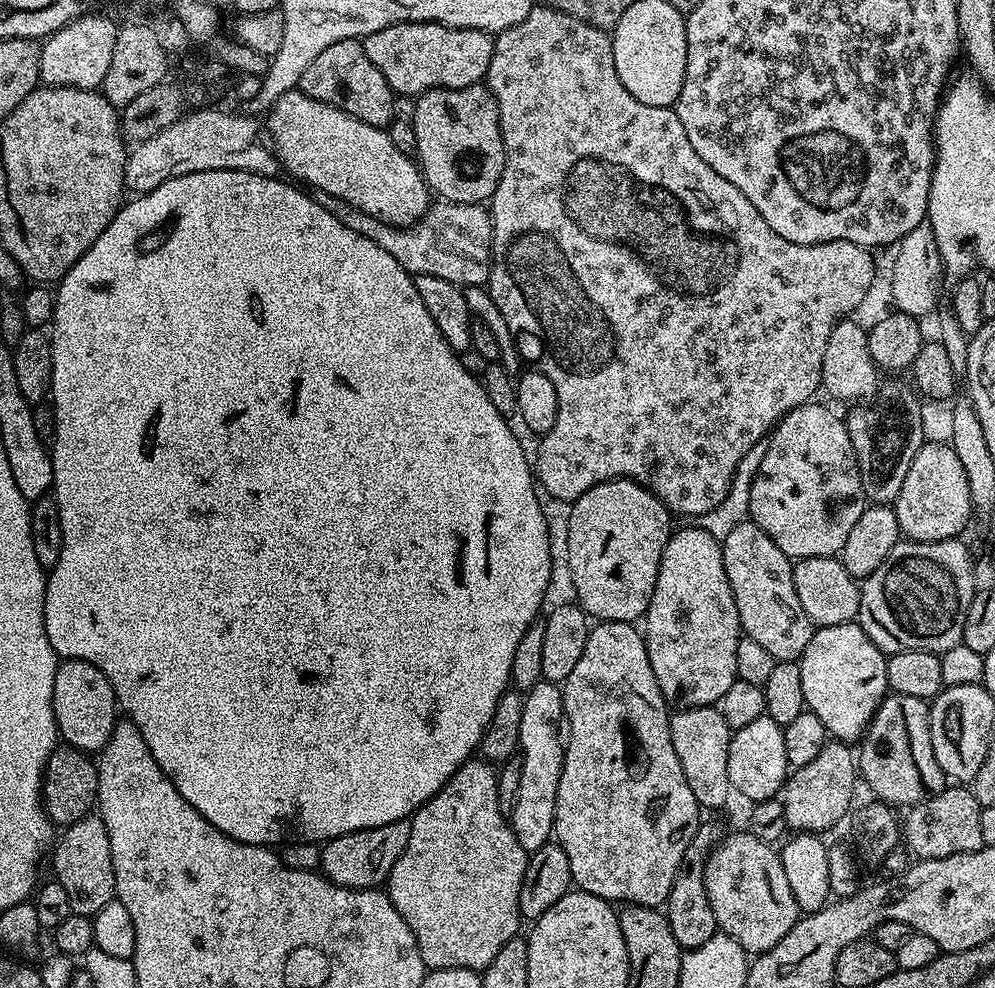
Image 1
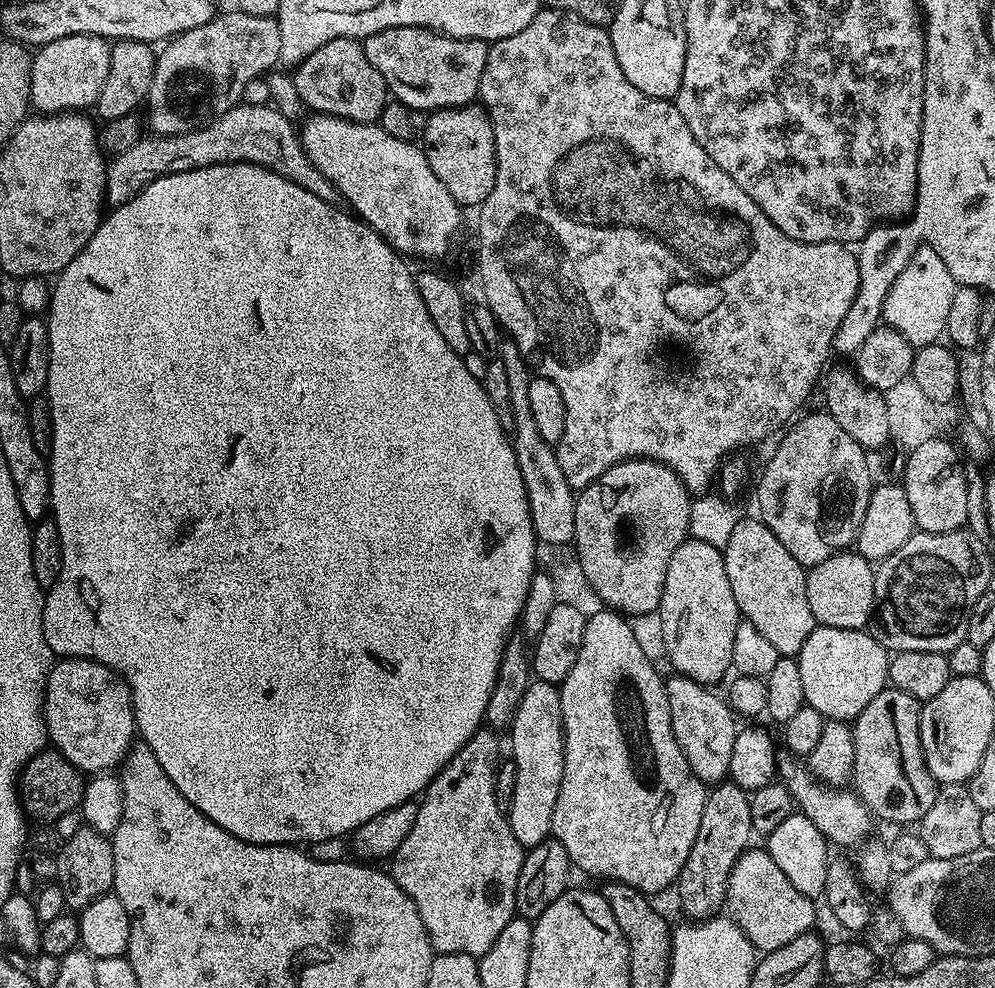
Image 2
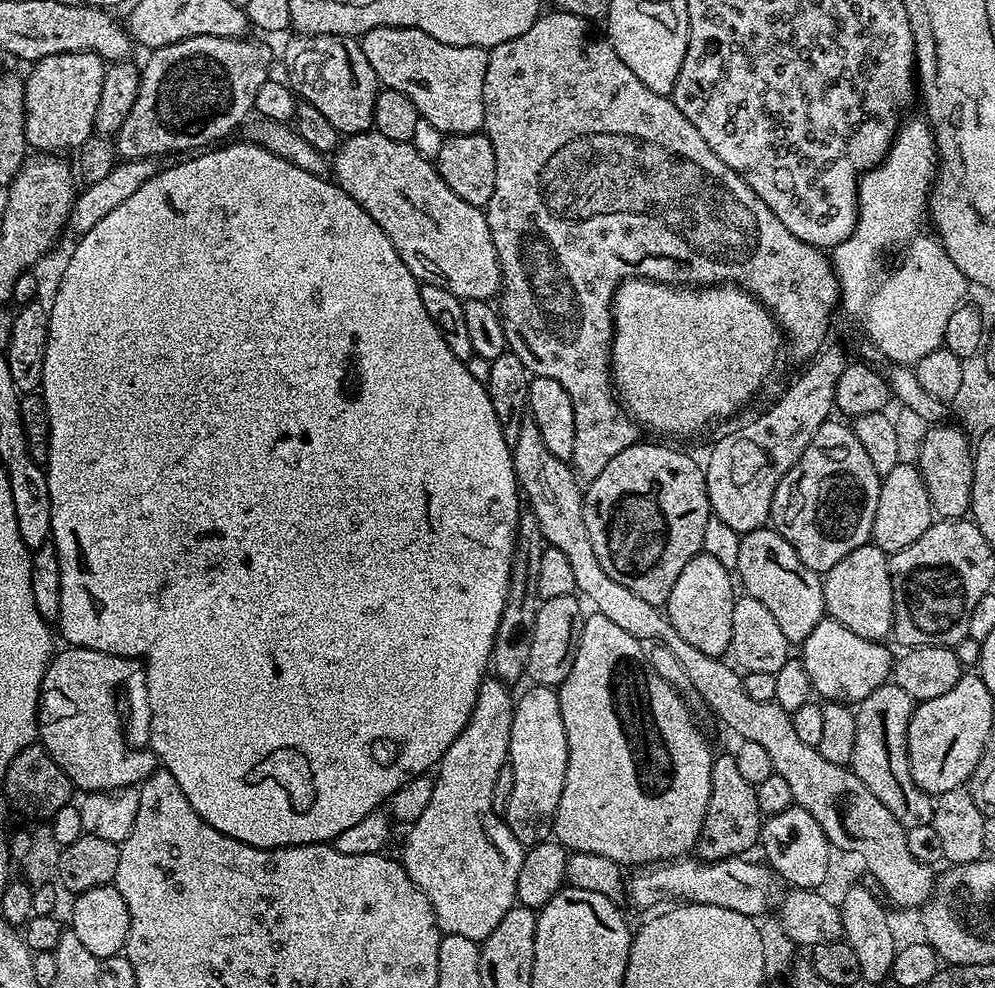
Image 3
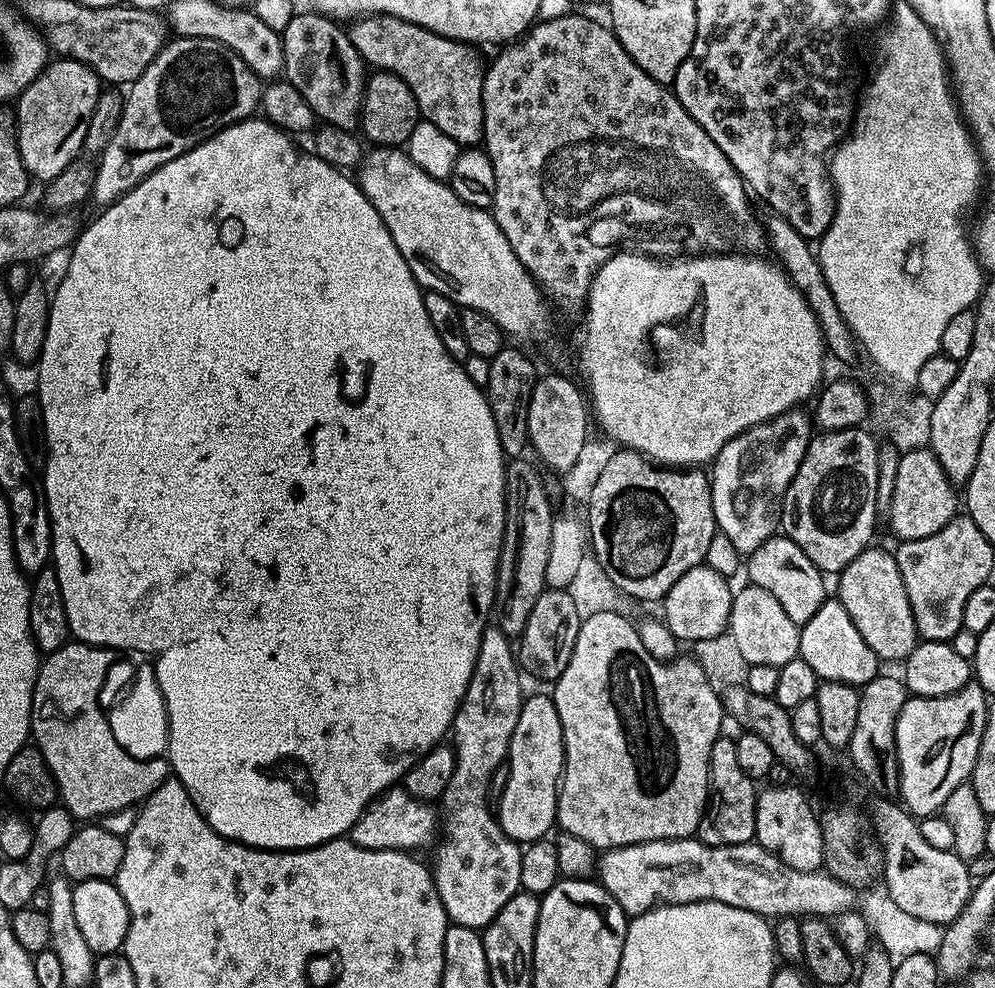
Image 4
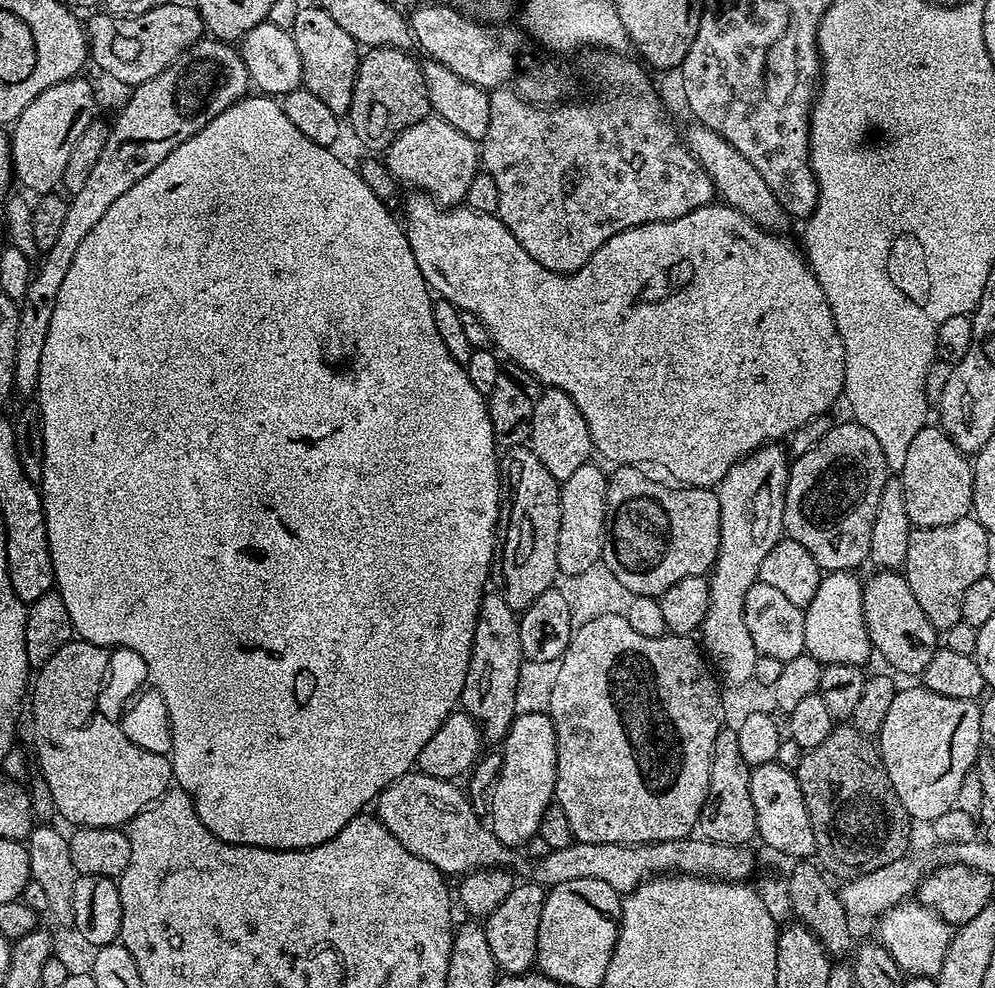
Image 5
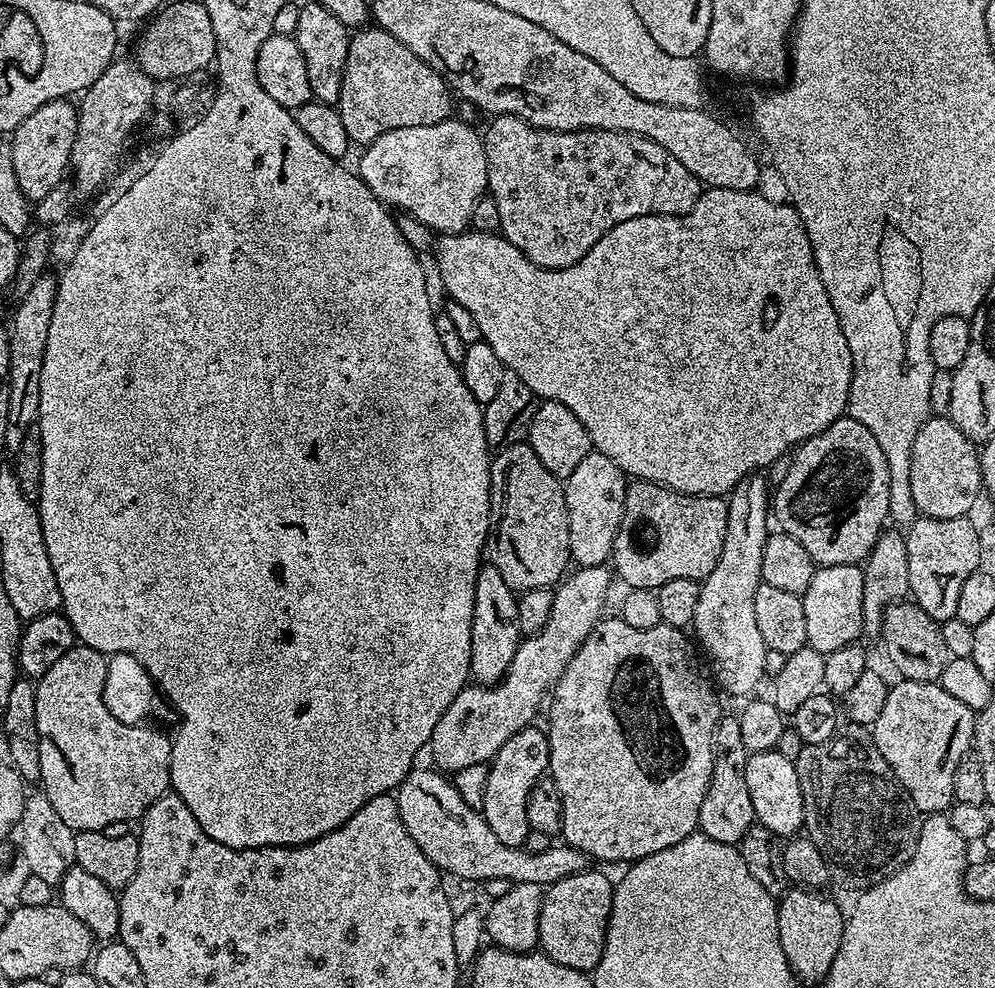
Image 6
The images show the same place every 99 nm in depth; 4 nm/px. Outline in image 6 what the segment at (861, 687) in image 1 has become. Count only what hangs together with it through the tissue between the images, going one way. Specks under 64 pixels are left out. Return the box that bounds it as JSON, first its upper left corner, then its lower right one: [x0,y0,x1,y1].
[802,564,865,654]

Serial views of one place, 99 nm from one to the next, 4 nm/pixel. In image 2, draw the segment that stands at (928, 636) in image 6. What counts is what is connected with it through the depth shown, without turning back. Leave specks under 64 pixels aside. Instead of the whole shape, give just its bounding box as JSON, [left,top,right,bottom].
[806,550,876,629]

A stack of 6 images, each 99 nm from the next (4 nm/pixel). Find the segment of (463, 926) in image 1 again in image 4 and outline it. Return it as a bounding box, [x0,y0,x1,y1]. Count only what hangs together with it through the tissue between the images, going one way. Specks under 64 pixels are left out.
[430,626,526,930]

